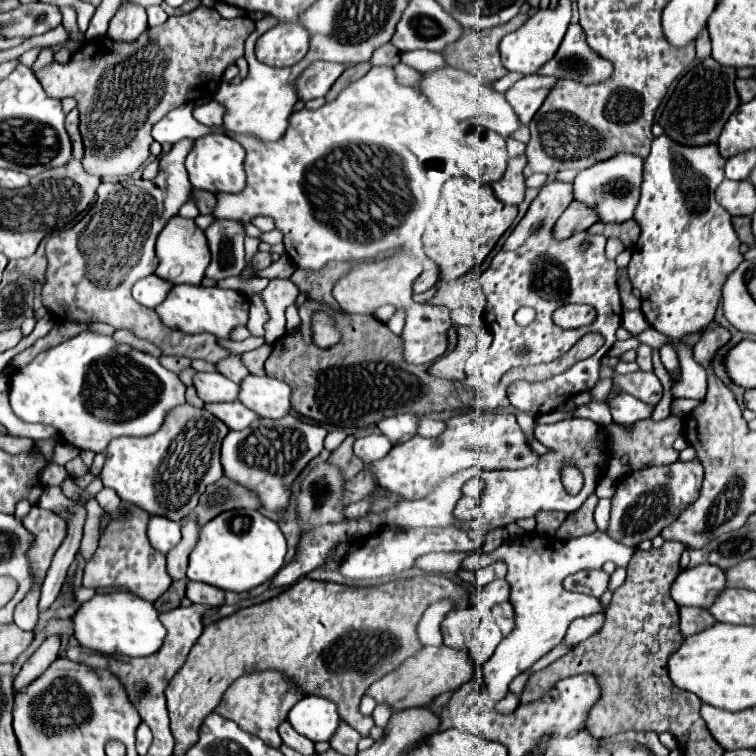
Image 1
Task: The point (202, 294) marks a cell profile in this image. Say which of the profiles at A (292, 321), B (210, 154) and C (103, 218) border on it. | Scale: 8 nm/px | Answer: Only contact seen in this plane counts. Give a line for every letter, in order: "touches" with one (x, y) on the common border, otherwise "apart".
A: apart
B: apart
C: touches (181, 330)

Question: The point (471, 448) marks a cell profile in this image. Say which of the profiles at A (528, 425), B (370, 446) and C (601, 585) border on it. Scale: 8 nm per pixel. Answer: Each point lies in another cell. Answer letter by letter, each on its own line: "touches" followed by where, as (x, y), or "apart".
A: touches (520, 426)
B: touches (380, 458)
C: apart

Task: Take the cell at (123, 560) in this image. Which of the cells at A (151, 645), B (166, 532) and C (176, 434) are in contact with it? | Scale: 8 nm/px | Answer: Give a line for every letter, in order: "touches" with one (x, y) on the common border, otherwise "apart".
A: touches (139, 596)
B: touches (149, 541)
C: touches (138, 506)

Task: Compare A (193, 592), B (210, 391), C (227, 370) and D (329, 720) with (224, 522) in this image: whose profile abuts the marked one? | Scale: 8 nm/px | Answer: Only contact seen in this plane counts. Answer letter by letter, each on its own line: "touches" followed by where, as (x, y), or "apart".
A: touches (207, 584)
B: apart
C: apart
D: apart

